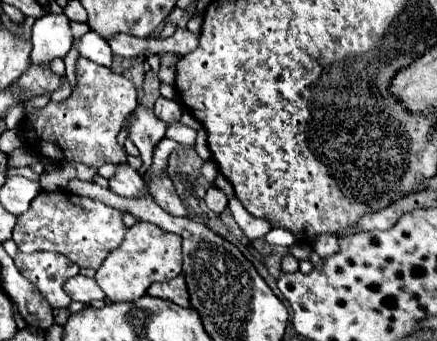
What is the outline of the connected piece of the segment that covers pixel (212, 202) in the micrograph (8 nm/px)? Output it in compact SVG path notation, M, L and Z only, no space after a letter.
M217 187L209 188L204 200L207 207L217 214L221 214L228 205L228 199L226 195Z

